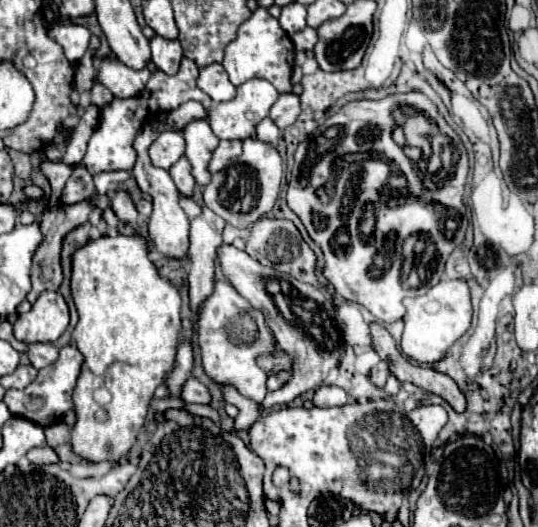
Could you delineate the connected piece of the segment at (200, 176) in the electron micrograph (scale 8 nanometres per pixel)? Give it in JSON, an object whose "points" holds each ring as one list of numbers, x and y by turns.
{"points":[[195,119,183,129,183,137,187,143,185,155,191,161,193,177,199,185,207,185,211,179,211,173,207,171,207,163,211,159,211,153,219,145,219,139,213,135,207,119]]}

